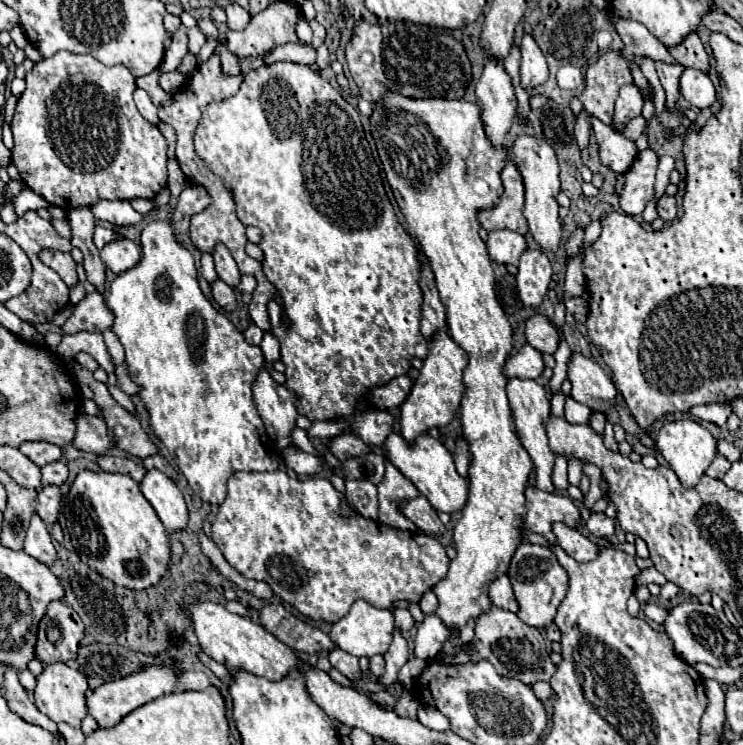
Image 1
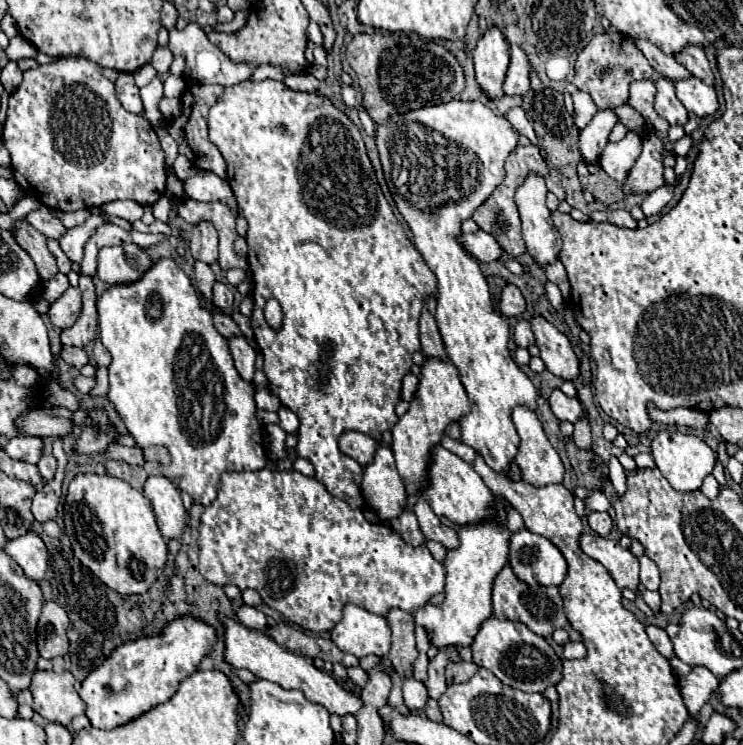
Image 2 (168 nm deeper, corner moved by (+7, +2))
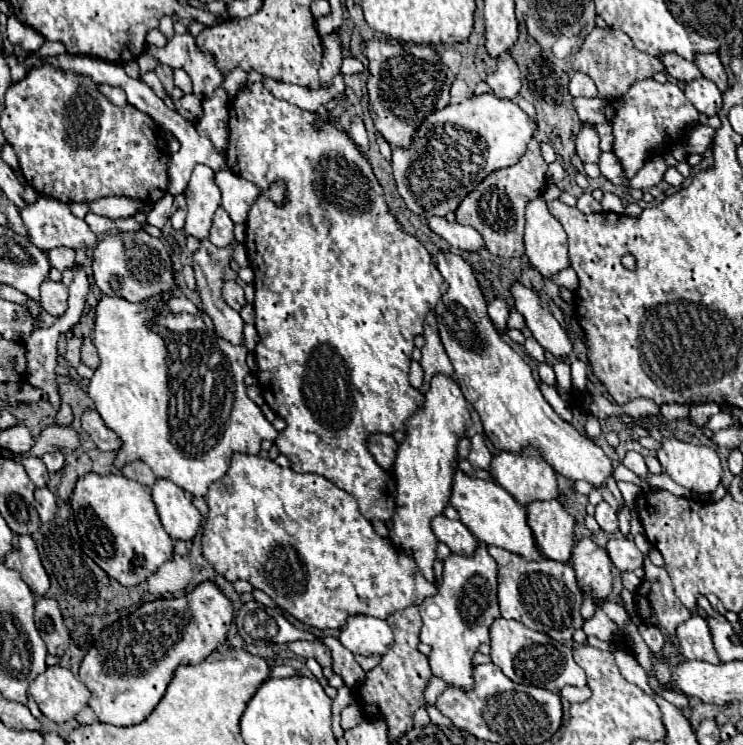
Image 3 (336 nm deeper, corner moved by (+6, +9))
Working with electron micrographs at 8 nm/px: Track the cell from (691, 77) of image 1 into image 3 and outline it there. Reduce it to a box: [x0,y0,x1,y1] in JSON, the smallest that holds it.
[684,78,722,116]

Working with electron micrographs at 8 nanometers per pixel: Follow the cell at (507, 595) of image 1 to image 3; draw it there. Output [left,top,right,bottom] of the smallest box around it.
[488,546,584,642]

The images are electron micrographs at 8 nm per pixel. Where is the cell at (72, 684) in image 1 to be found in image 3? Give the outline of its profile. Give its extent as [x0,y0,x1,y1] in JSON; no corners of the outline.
[28,666,90,724]

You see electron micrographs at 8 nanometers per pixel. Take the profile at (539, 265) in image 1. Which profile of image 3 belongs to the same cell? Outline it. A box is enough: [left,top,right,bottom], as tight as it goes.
[488,298,508,332]

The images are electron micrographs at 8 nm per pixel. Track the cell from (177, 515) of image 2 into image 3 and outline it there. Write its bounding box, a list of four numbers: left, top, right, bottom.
[152,478,202,542]

